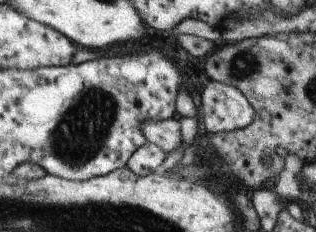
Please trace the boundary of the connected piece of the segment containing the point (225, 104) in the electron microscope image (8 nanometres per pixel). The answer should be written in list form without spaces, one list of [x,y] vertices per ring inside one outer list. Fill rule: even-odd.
[[[210,80],[199,96],[200,130],[202,133],[229,132],[245,128],[254,116],[242,92],[231,85]]]

